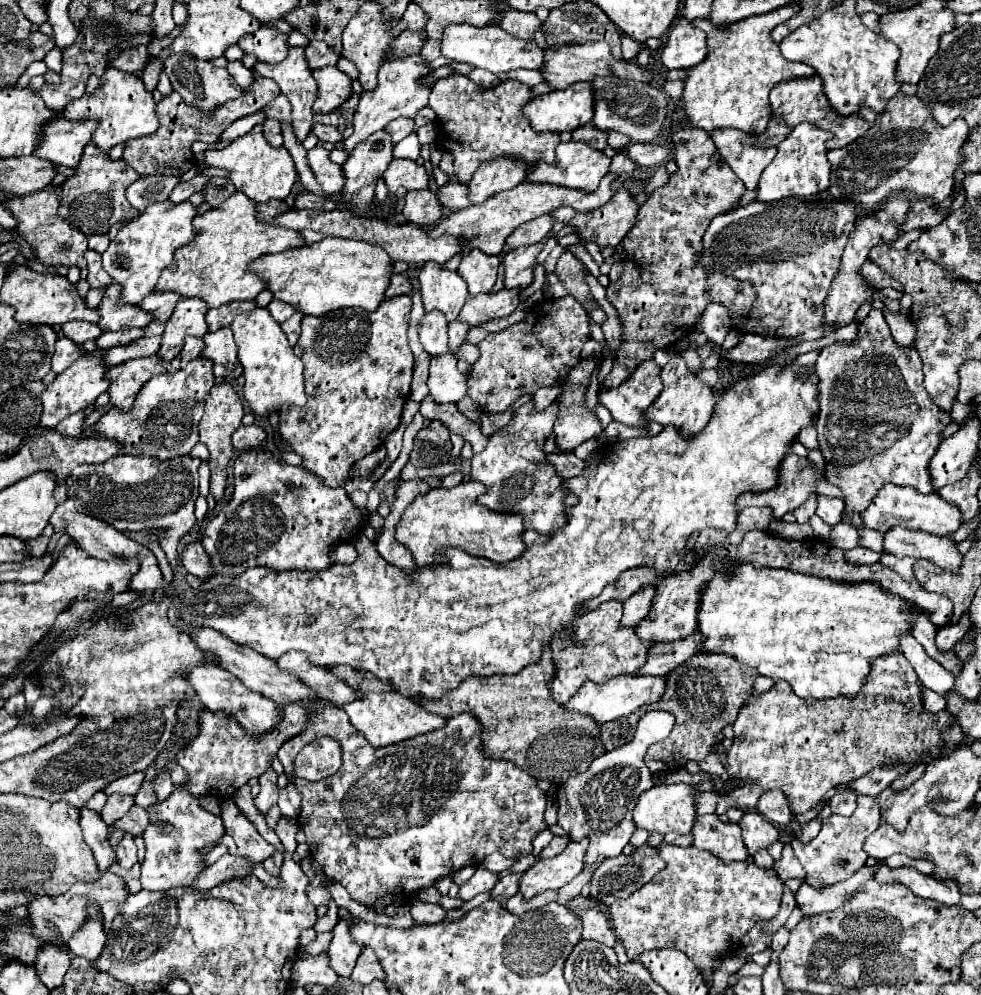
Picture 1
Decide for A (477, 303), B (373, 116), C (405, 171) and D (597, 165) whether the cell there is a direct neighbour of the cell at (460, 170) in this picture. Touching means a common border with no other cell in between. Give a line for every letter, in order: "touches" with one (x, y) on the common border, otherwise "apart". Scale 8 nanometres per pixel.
A: apart
B: touches (428, 96)
C: apart
D: touches (546, 162)

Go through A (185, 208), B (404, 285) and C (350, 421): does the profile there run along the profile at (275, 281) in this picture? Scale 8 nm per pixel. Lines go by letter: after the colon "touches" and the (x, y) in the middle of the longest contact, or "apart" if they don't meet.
A: apart
B: touches (388, 285)
C: touches (346, 307)

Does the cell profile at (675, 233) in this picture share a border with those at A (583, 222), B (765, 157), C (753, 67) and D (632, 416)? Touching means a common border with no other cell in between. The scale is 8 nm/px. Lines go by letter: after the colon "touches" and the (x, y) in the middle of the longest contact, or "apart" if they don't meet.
A: touches (633, 226)
B: touches (727, 162)
C: touches (686, 114)
D: touches (629, 375)

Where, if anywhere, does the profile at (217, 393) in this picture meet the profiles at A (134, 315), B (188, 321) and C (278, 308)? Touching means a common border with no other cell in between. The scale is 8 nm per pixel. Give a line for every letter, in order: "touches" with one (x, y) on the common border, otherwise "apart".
A: apart
B: apart
C: apart

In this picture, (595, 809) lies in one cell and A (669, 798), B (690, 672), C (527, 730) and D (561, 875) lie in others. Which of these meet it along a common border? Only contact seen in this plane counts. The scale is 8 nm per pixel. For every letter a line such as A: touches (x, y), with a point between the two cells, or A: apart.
A: touches (636, 804)
B: touches (660, 740)
C: touches (583, 771)
D: touches (586, 848)

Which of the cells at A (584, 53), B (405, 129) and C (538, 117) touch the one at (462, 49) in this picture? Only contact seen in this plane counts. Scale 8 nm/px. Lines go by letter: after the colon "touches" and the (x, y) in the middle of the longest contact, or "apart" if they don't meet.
A: touches (544, 59)
B: apart
C: apart

